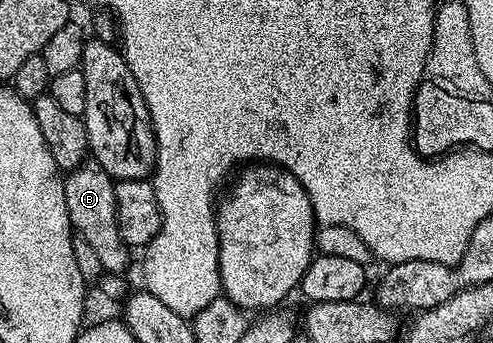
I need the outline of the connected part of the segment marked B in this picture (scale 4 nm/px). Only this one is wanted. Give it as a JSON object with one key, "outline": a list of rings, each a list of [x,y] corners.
{"outline":[[[89,159],[78,169],[68,170],[65,177],[67,215],[73,232],[82,237],[99,254],[99,263],[106,273],[124,274],[129,265],[130,246],[123,243],[115,215],[115,181],[96,161]]]}

